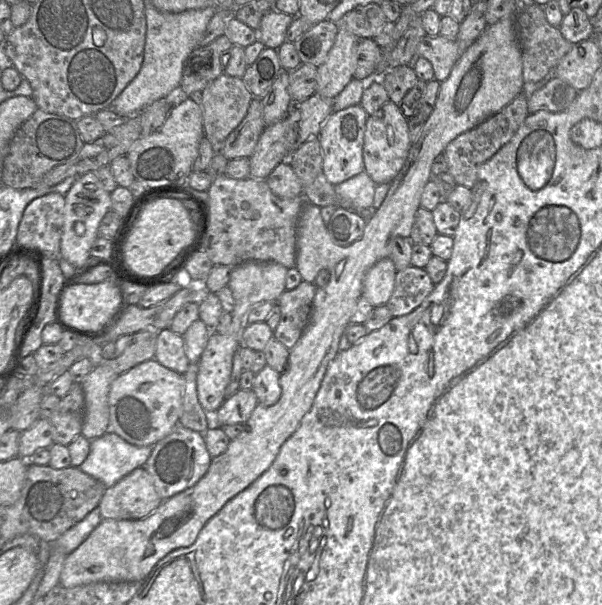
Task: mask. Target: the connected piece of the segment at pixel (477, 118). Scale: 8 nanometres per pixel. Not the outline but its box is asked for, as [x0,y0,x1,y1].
[60,16,523,588]

